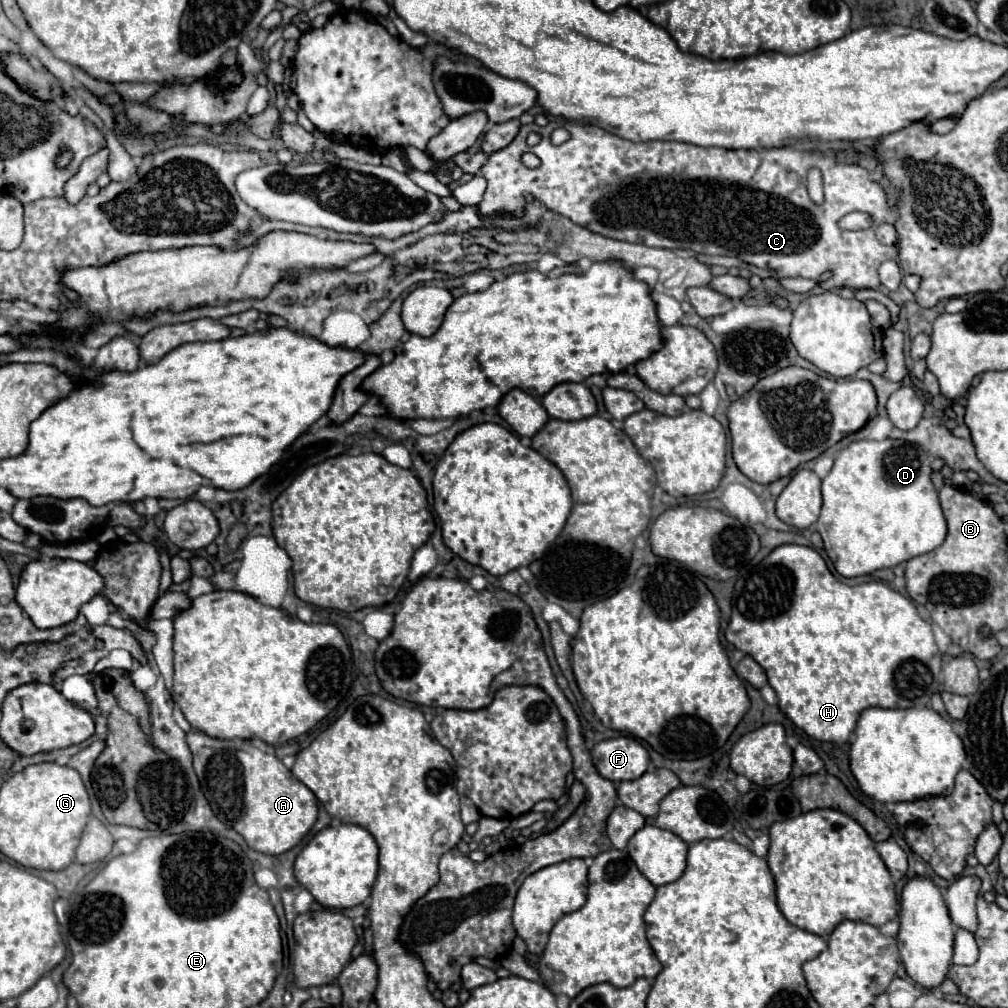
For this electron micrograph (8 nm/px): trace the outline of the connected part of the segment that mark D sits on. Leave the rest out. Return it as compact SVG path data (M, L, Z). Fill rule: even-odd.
M896 439L854 441L836 457L832 471L822 479L824 503L817 531L834 569L842 577L896 567L942 545L946 519L930 475L928 451Z

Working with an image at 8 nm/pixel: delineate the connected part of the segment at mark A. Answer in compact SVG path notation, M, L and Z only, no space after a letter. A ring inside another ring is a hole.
M188 731L186 743L194 755L194 771L202 793L214 815L238 831L250 849L266 855L286 853L296 847L316 823L316 795L300 783L276 755L264 753L240 739L224 741L198 731Z

